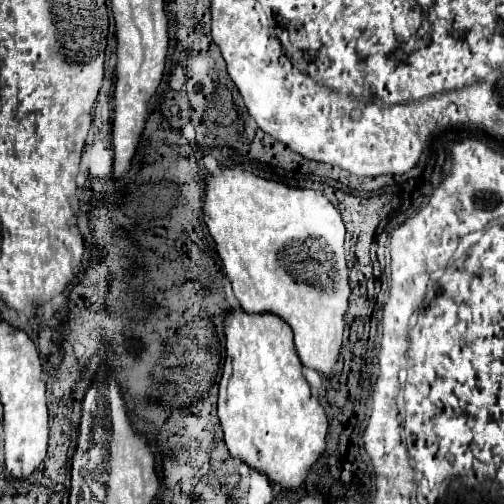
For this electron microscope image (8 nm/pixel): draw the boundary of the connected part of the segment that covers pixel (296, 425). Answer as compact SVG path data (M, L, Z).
M232 309L226 315L226 363L218 393L218 417L224 441L234 459L266 475L270 483L278 485L282 491L294 491L308 479L314 463L326 449L328 415L310 391L294 347L294 335L284 319L276 315L246 315L240 309Z

